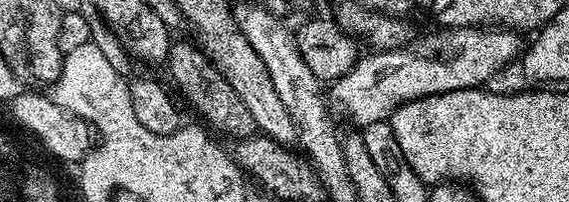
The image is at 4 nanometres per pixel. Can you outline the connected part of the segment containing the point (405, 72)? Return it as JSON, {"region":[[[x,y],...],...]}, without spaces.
{"region":[[[461,26],[450,32],[443,32],[436,44],[436,54],[422,54],[419,50],[404,48],[402,50],[381,50],[371,52],[371,55],[360,57],[354,68],[341,76],[330,87],[331,94],[339,101],[339,106],[347,110],[351,117],[352,127],[362,128],[374,122],[386,122],[395,113],[398,106],[412,102],[425,96],[457,92],[458,90],[473,90],[482,87],[494,74],[499,74],[511,61],[521,54],[519,46],[520,35],[510,28],[484,28],[483,26]]]}

